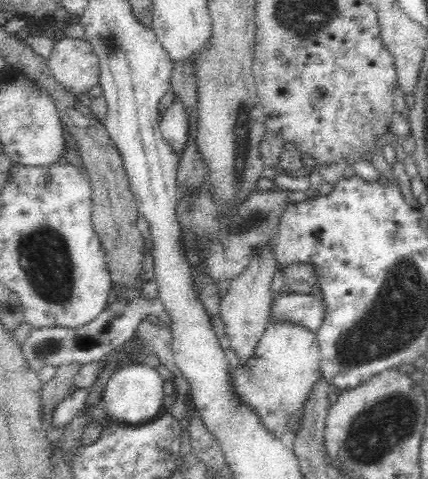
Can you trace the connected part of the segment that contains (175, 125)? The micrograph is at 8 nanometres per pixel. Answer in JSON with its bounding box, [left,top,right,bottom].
[160,97,189,157]

